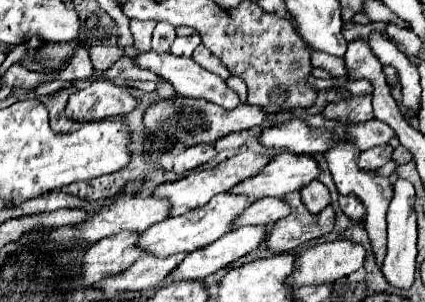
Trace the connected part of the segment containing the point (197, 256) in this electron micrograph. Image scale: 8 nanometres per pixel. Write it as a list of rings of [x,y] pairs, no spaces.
[[[246,225],[240,229],[234,229],[232,233],[226,233],[218,241],[192,251],[168,277],[168,281],[192,281],[208,277],[230,263],[238,261],[240,257],[252,253],[258,249],[258,245],[268,237],[266,225]]]

